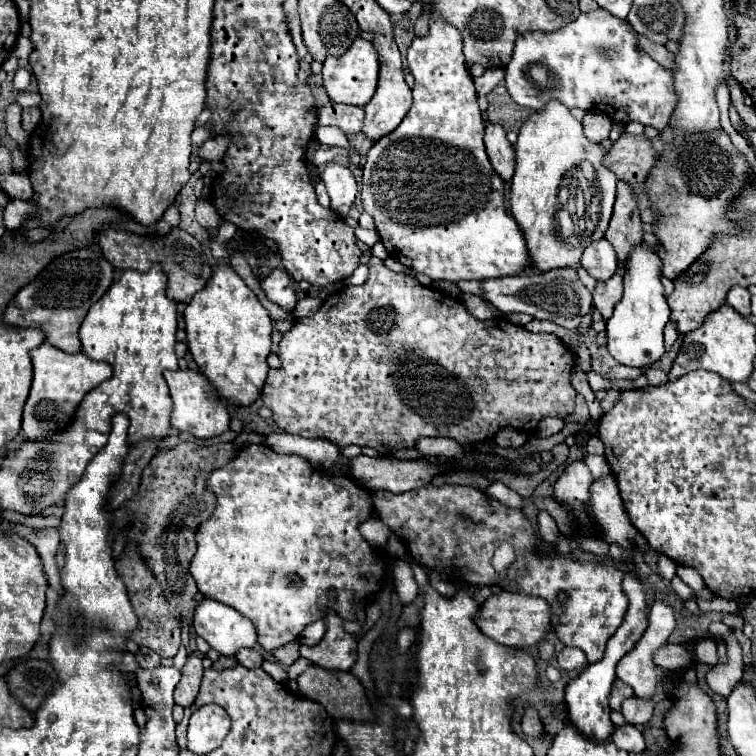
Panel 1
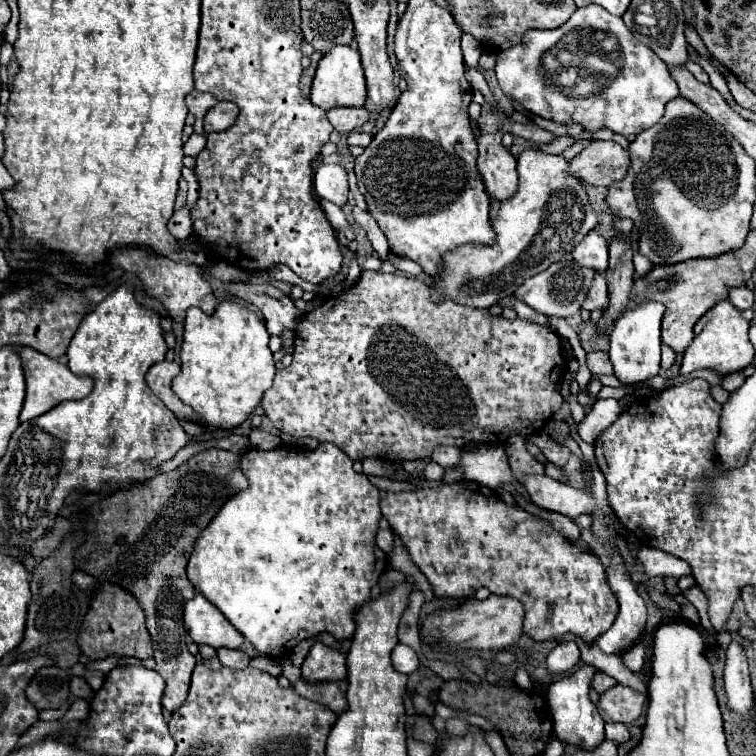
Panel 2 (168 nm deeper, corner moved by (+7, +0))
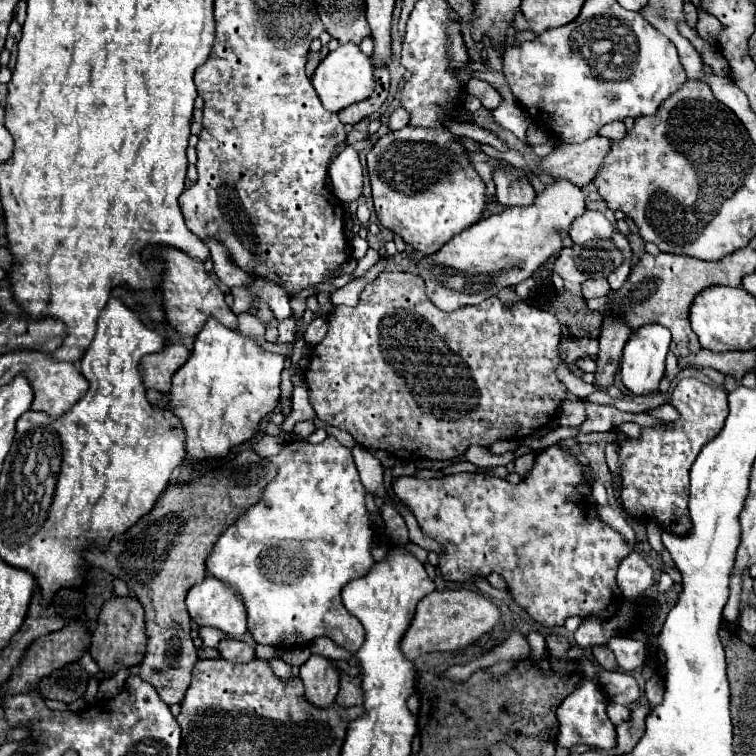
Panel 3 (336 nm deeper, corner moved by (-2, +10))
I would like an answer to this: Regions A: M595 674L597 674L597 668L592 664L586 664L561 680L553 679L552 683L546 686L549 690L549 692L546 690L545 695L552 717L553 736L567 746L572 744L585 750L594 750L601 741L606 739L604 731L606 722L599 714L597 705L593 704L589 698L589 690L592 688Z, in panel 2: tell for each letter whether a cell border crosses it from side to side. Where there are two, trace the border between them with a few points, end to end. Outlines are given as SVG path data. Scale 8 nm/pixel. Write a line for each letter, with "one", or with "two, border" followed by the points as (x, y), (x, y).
A: one

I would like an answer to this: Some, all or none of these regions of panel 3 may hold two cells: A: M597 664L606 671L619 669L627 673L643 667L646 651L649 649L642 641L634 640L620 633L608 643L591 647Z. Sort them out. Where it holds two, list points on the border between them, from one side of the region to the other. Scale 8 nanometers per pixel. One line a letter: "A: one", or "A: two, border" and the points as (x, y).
A: two, border (606, 643), (616, 660), (618, 668)

